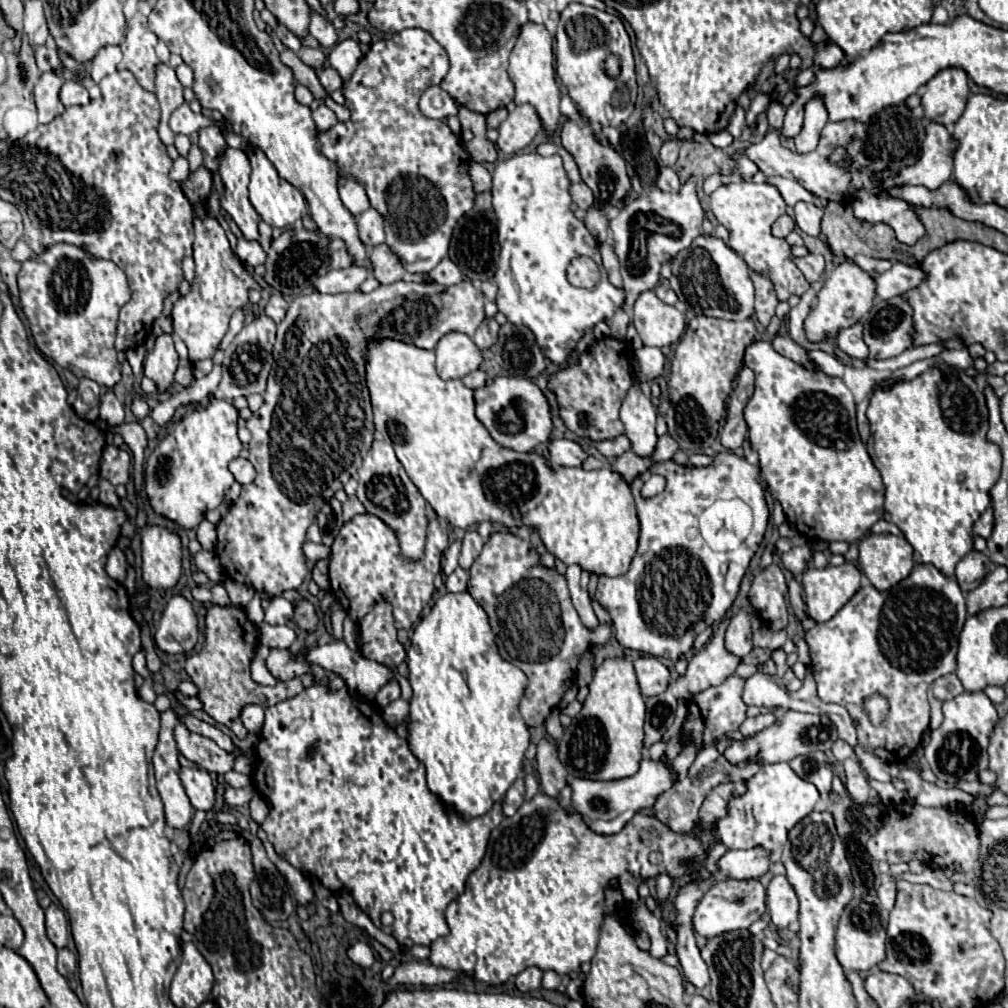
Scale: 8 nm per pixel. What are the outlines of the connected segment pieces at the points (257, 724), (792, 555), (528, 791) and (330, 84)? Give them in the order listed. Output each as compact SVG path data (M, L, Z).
M247 706L247 708L241 712L241 720L243 720L247 732L259 734L261 728L263 728L263 722L265 722L263 708L261 708L261 706Z
M797 546L797 548L791 548L789 552L785 552L781 556L781 562L787 570L791 570L793 574L797 572L803 572L807 568L807 562L811 560L811 548L809 546Z
M527 766L525 770L527 770L527 776L525 776L525 800L531 800L539 792L539 782L533 776L533 768L531 766Z
M325 68L323 72L321 72L321 76L319 76L319 80L321 80L321 84L323 84L323 88L331 94L331 92L335 92L335 90L339 90L341 86L343 86L343 80L341 80L341 76L339 76L339 72L335 70L335 68Z

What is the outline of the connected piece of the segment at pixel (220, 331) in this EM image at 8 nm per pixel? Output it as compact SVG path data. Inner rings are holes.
M211 216L193 220L195 224L195 242L193 242L193 258L197 264L195 278L185 296L179 296L173 302L173 334L177 334L185 346L189 348L189 360L207 360L217 352L223 336L229 330L231 314L247 304L247 292L255 286L253 276L245 270L245 266L237 264L233 252L229 248L229 240L219 226L219 222Z

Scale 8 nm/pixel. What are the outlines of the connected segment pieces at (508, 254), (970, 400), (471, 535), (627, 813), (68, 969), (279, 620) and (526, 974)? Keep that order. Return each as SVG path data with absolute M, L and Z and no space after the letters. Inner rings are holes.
M537 152L529 154L517 154L509 160L503 160L493 170L493 210L497 218L497 232L499 232L499 246L501 256L497 264L497 272L493 276L493 282L497 284L497 306L499 312L505 314L505 318L513 324L523 324L531 328L537 336L537 342L543 350L543 354L557 366L565 366L571 360L571 354L577 346L577 342L585 336L587 330L591 330L597 322L607 320L613 316L615 306L621 306L625 300L625 292L611 286L605 272L601 270L601 280L595 288L573 288L567 282L565 268L575 256L589 256L593 258L601 268L601 254L599 244L589 234L585 224L575 218L575 214L569 210L571 196L569 196L569 178L563 170L561 156L541 156Z
M937 366L921 376L917 376L915 380L909 380L909 382L901 382L901 384L895 384L889 392L881 392L877 390L871 398L871 404L867 408L867 418L871 422L871 438L867 442L867 450L869 450L869 456L875 464L875 468L881 472L881 478L883 478L883 484L885 484L885 510L891 514L891 522L903 532L903 536L907 538L907 542L913 546L913 560L915 564L933 564L943 576L953 576L955 574L955 566L957 562L973 550L973 524L979 520L979 516L989 508L991 504L991 488L995 486L999 474L1001 474L1001 450L997 450L997 446L993 446L993 442L989 442L985 436L987 436L987 406L985 406L985 394L979 390L977 382L963 374L963 372L957 372L953 370L951 366Z
M469 530L465 534L465 538L463 538L461 556L459 556L459 568L469 570L471 564L475 562L475 558L481 554L481 550L483 550L483 538L475 530Z
M645 756L639 772L633 778L623 778L623 780L613 780L613 782L575 778L569 782L569 786L573 792L571 804L575 812L585 820L585 824L597 834L613 836L625 828L625 824L637 814L639 808L641 810L651 808L657 796L673 786L673 780L671 780L671 768L665 762L653 762Z
M61 948L59 950L59 956L57 956L57 970L61 976L69 976L73 974L77 968L77 956L73 952L69 952L67 948Z
M279 596L269 602L269 608L265 610L265 622L267 624L287 624L293 616L293 602Z
M533 966L515 976L515 986L519 992L533 992L533 990L541 988L541 978L543 978L543 972Z

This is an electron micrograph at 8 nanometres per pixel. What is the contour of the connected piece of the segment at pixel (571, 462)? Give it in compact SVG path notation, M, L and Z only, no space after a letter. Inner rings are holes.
M551 440L549 442L549 462L553 466L581 468L589 454L573 440Z

